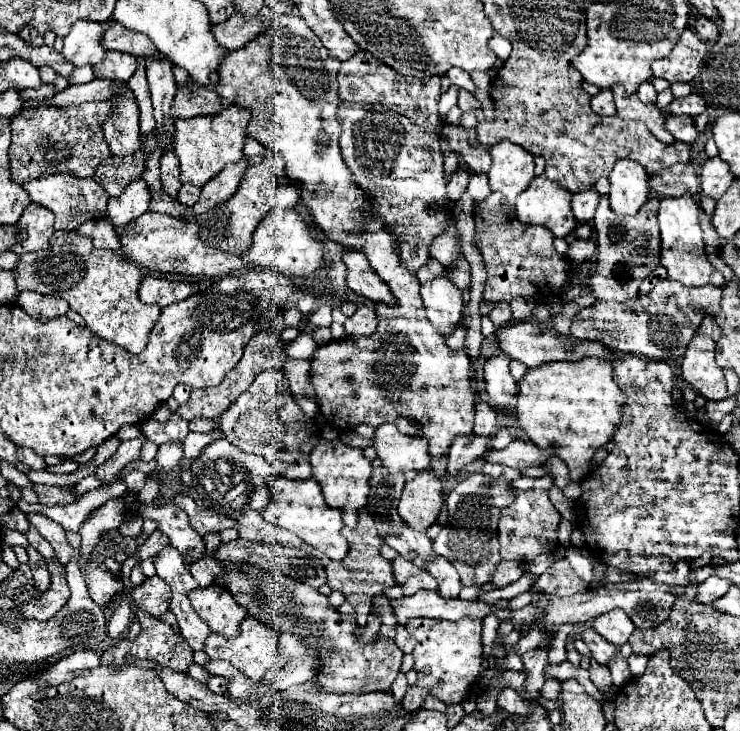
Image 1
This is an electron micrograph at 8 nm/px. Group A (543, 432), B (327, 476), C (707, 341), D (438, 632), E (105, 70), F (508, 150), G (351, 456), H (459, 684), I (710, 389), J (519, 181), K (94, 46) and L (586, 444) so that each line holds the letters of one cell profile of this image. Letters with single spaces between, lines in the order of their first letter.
A L
B G
C I
D H
E
F J
K

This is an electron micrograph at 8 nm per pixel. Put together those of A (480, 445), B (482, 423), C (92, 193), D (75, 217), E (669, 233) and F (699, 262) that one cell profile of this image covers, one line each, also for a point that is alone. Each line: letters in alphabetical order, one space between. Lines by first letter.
A
B
C D
E F

